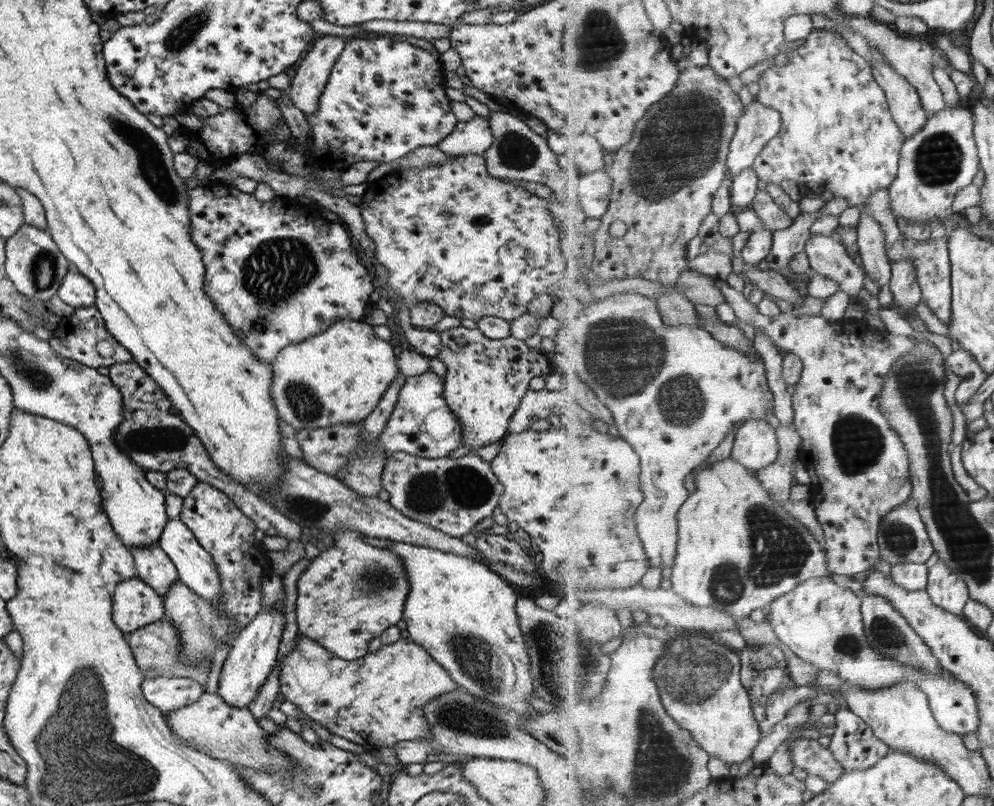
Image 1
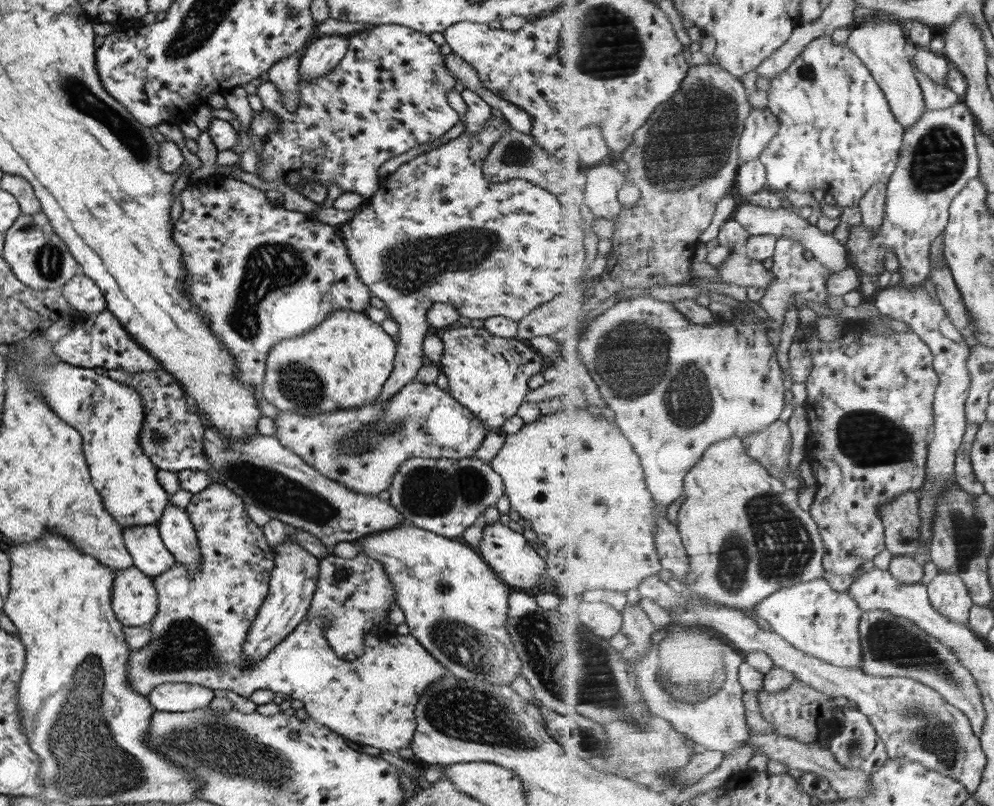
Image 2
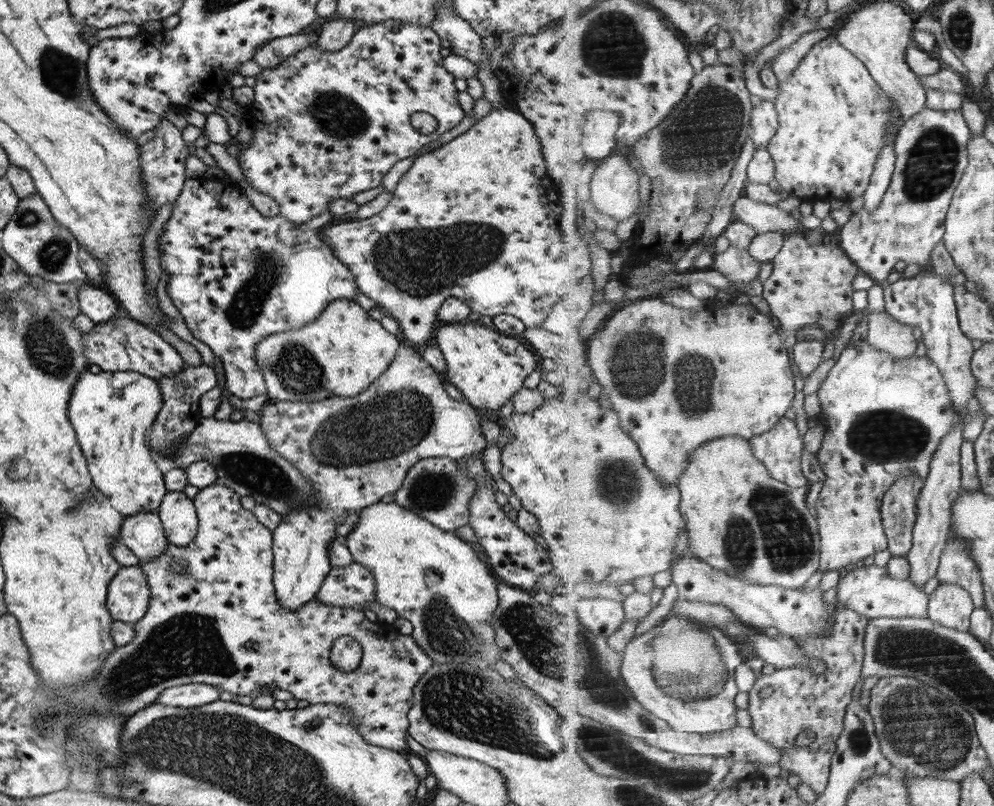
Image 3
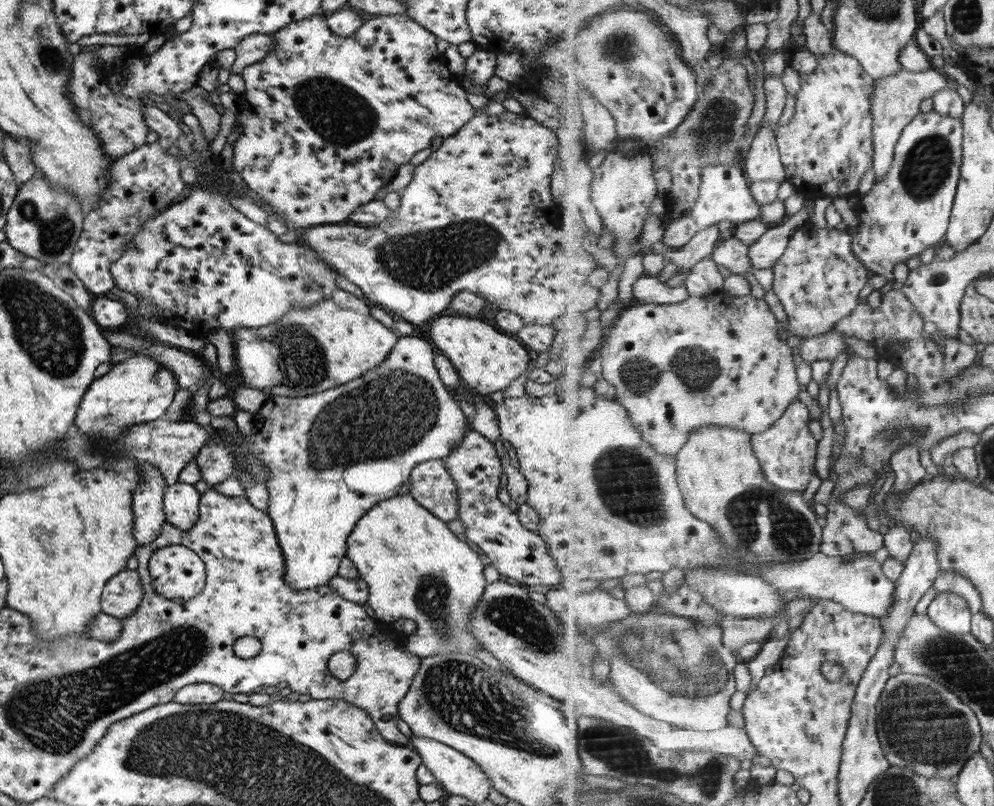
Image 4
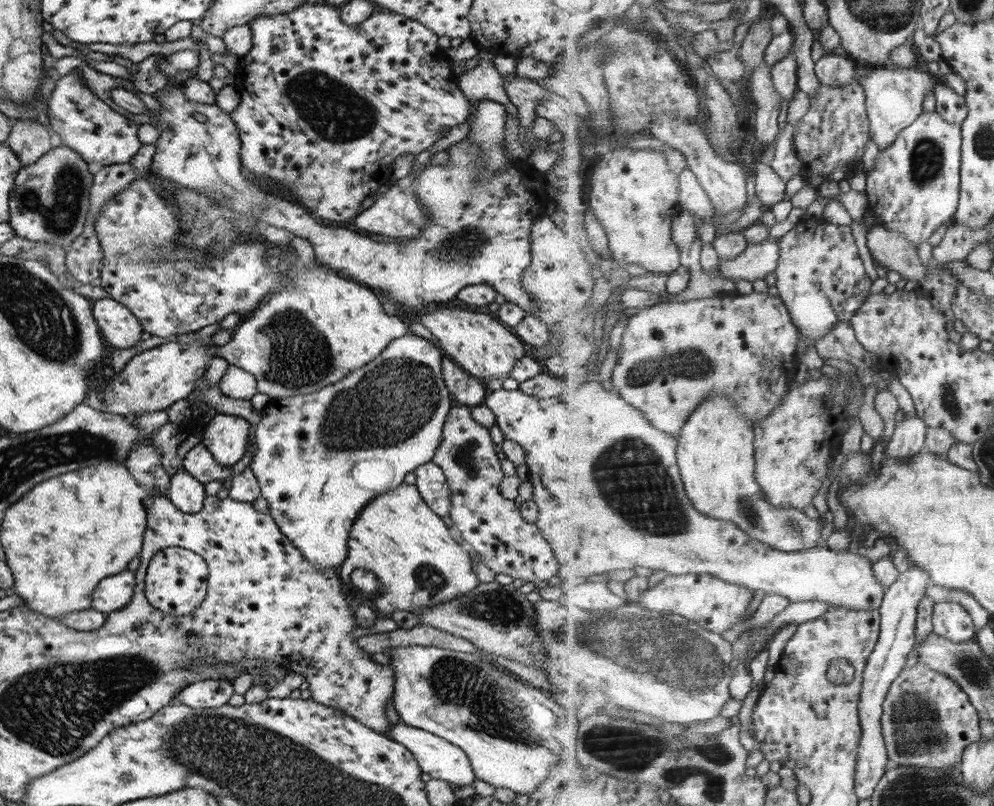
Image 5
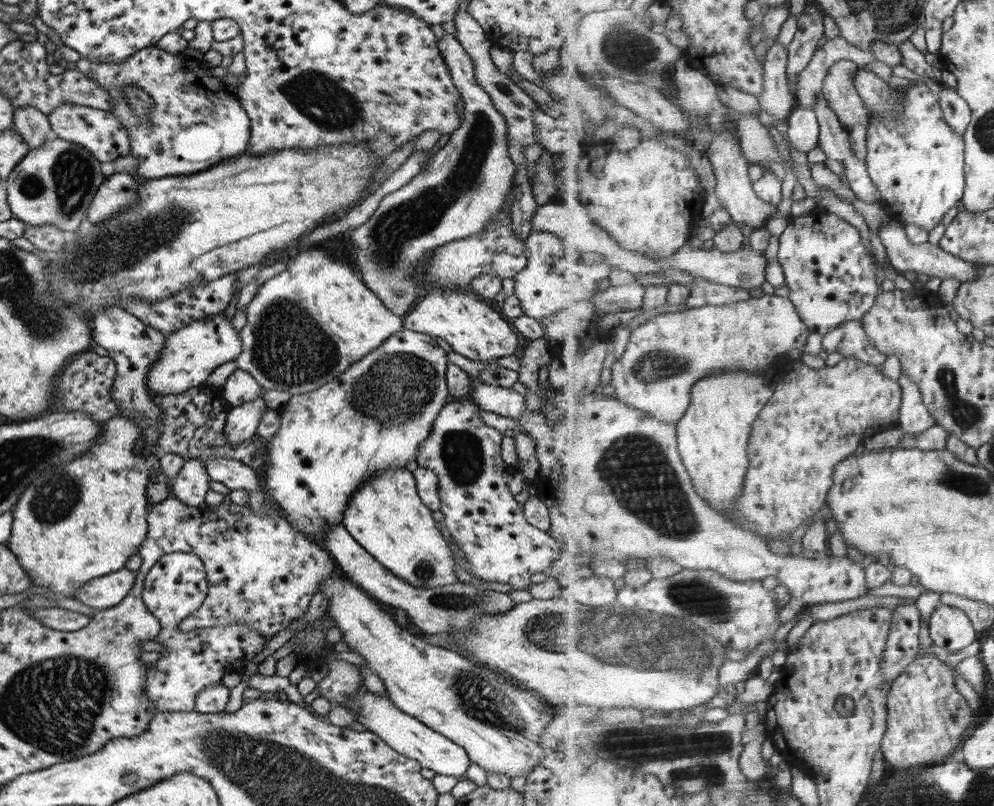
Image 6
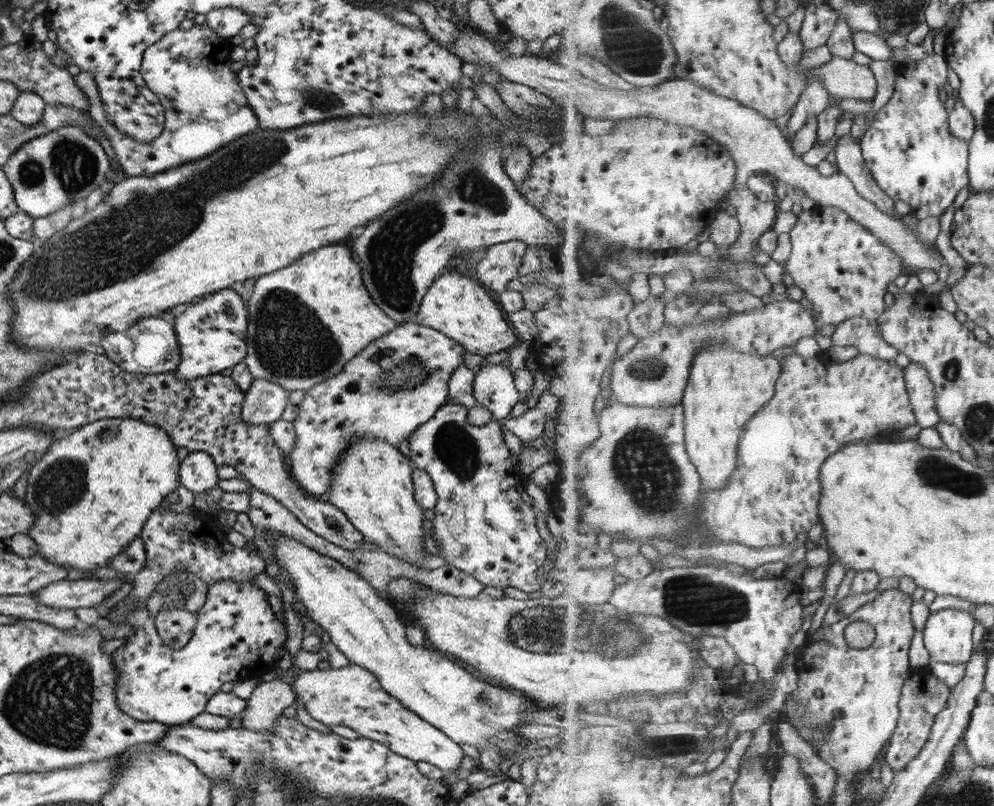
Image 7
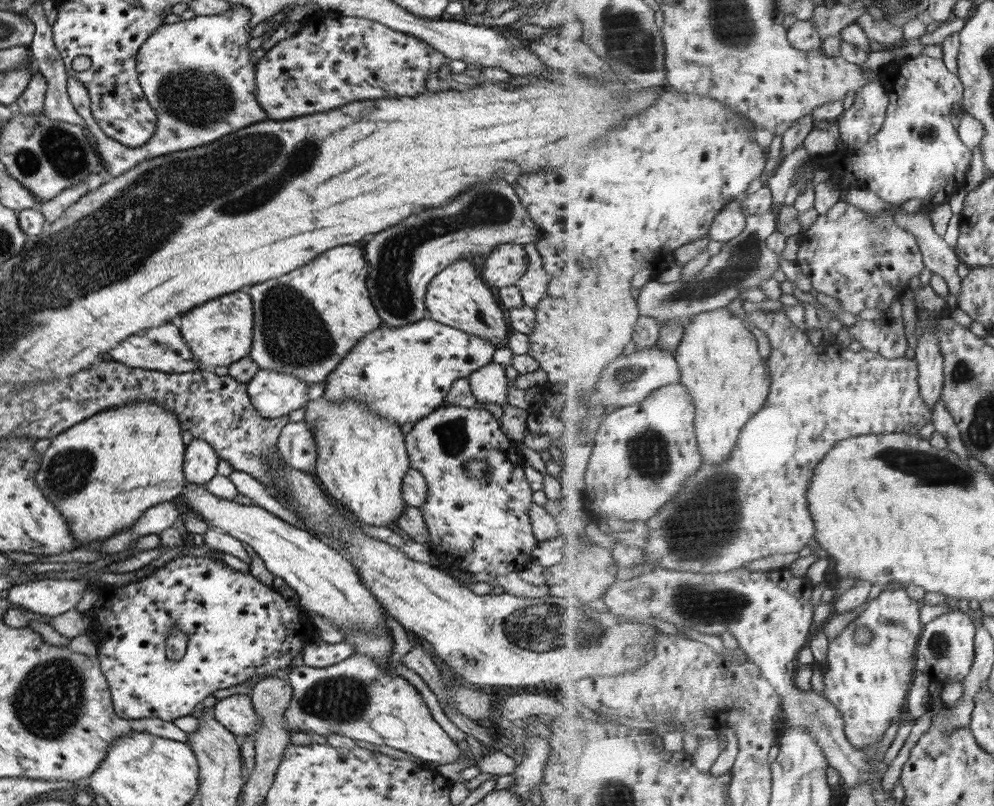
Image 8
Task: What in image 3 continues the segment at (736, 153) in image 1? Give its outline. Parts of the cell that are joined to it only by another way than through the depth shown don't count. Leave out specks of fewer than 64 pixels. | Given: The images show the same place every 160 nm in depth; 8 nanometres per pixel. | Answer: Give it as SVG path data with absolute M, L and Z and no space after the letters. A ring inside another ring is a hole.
M762 101L751 112L751 140L757 149L769 146L780 127L780 116L775 102Z

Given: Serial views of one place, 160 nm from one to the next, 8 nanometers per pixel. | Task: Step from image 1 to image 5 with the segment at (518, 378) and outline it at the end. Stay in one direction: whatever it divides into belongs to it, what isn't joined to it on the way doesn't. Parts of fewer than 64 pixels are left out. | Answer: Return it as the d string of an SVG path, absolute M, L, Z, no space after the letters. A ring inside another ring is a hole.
M447 304L427 307L419 314L421 316L417 322L436 337L443 357L449 358L465 373L482 382L499 377L506 379L515 362L524 356L525 348L520 338L496 320L494 315L450 307Z

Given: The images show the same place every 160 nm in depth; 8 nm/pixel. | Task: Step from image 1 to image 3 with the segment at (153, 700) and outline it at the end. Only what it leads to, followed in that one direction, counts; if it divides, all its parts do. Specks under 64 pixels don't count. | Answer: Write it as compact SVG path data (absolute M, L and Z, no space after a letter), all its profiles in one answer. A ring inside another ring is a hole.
M189 683L165 688L155 703L177 708L193 708L217 700L220 691L210 684Z

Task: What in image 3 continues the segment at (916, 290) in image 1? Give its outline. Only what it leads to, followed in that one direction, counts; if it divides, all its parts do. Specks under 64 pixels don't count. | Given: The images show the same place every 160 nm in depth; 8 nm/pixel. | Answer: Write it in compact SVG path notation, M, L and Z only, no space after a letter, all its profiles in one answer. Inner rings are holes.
M926 108L904 121L896 138L896 169L883 200L874 211L863 208L852 214L840 229L839 245L854 260L861 272L876 281L888 280L897 262L925 266L932 258L935 247L946 233L946 219L962 176L968 170L968 145L972 142L971 130L959 110L933 110Z

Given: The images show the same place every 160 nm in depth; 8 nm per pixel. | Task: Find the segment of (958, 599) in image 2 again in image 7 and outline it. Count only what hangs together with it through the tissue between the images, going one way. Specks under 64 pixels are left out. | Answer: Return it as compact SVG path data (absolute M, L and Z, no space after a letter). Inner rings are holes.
M943 609L929 616L923 641L929 657L949 664L968 663L974 655L974 614L966 610Z

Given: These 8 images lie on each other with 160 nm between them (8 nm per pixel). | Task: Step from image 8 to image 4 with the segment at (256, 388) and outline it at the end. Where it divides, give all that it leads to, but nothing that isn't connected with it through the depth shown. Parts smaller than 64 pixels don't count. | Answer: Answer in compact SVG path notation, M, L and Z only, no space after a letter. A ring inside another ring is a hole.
M211 439L199 448L195 460L199 468L199 478L209 486L223 482L233 473L234 456L225 441Z

